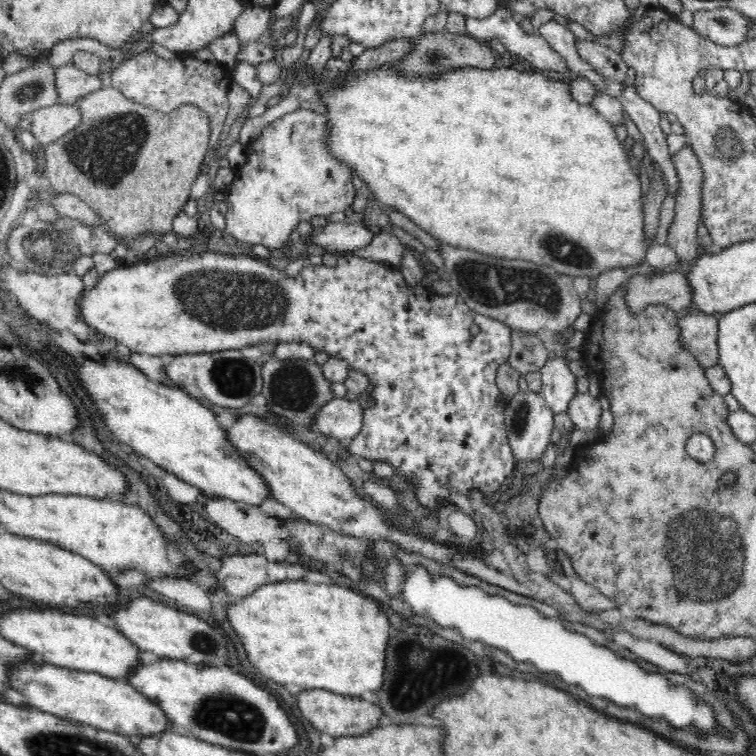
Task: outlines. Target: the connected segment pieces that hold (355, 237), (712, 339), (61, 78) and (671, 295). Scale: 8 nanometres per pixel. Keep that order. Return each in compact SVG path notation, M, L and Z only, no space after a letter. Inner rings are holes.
M339 221L328 222L323 227L313 227L310 236L308 238L302 238L302 240L309 245L315 244L322 246L326 250L352 252L362 247L366 248L372 242L372 238L374 238L374 233L366 225L362 225L361 222L349 223Z
M694 312L678 320L678 344L684 347L686 352L694 355L694 359L702 368L718 365L718 318L721 313L706 315Z
M73 64L54 67L54 90L58 91L58 104L74 105L83 96L103 88L98 75L90 75Z
M686 270L664 274L634 274L622 285L626 287L624 304L630 313L638 314L650 305L666 305L673 311L686 310L690 305L690 287Z

